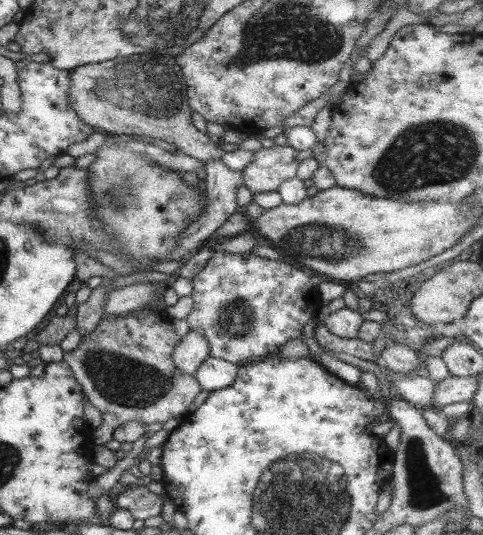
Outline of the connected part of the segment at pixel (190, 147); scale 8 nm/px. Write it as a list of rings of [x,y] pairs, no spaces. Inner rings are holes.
[[[135,52],[129,58],[78,66],[70,71],[70,77],[70,105],[83,122],[96,130],[159,138],[203,163],[219,160],[226,153],[218,140],[193,125],[185,78],[175,56]]]

